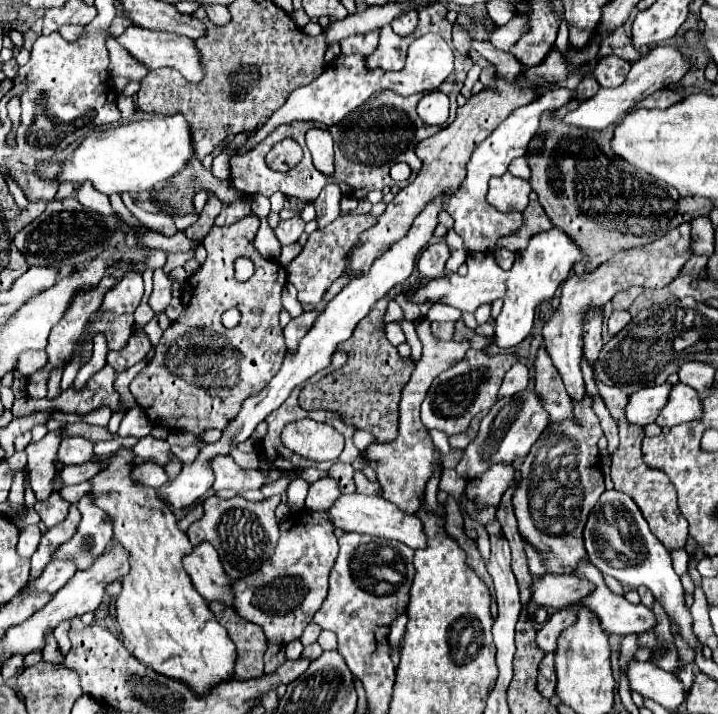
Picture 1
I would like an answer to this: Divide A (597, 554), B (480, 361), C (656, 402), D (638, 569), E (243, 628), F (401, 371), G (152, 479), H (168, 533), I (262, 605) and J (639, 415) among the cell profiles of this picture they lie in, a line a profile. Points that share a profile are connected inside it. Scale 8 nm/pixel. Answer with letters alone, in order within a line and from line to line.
A D
B
C J
E
F
G
H
I

